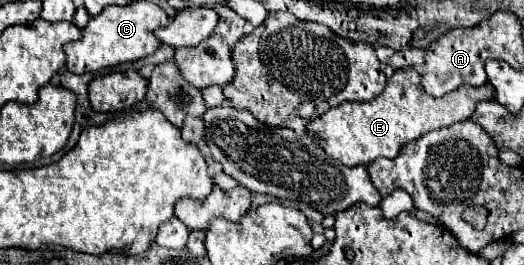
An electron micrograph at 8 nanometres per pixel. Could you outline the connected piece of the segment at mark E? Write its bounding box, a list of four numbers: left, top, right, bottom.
[308,67,496,167]

